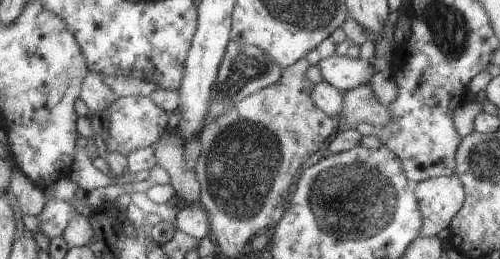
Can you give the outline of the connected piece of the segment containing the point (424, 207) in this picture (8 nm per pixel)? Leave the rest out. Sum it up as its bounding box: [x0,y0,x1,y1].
[415,174,465,236]

